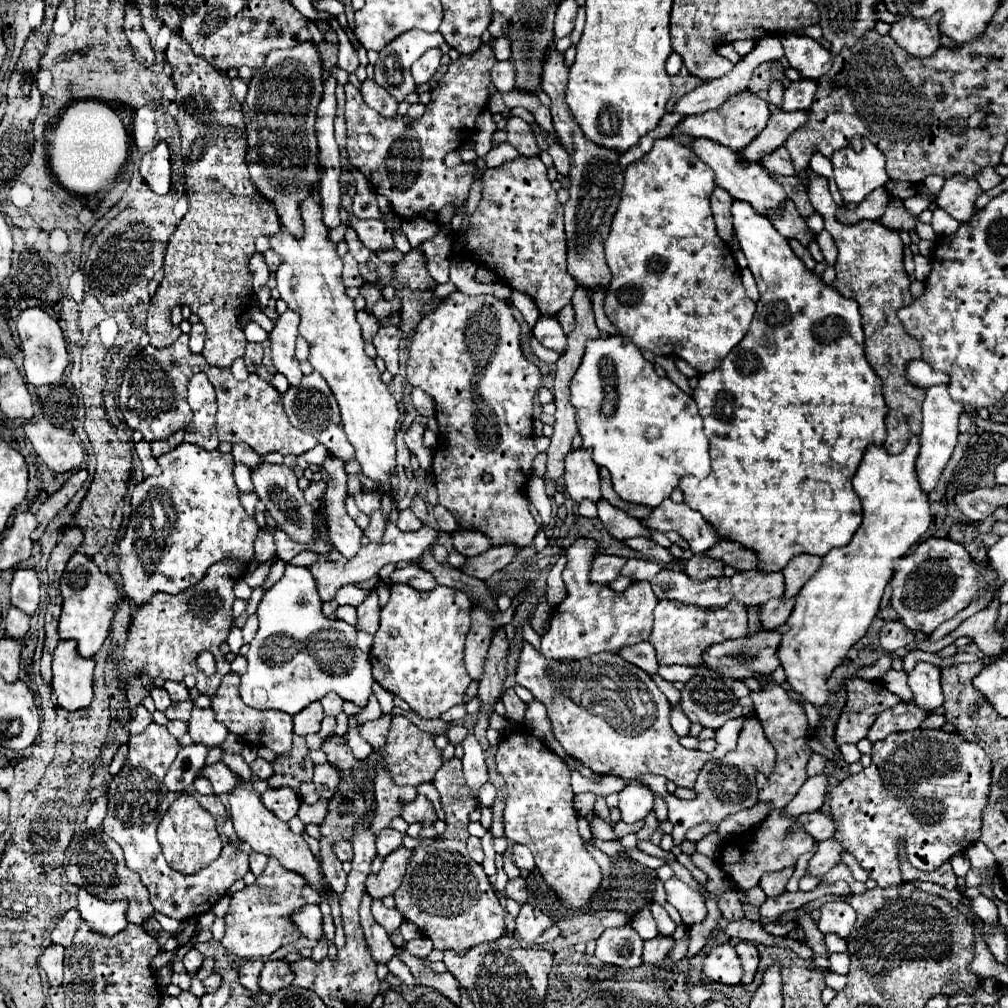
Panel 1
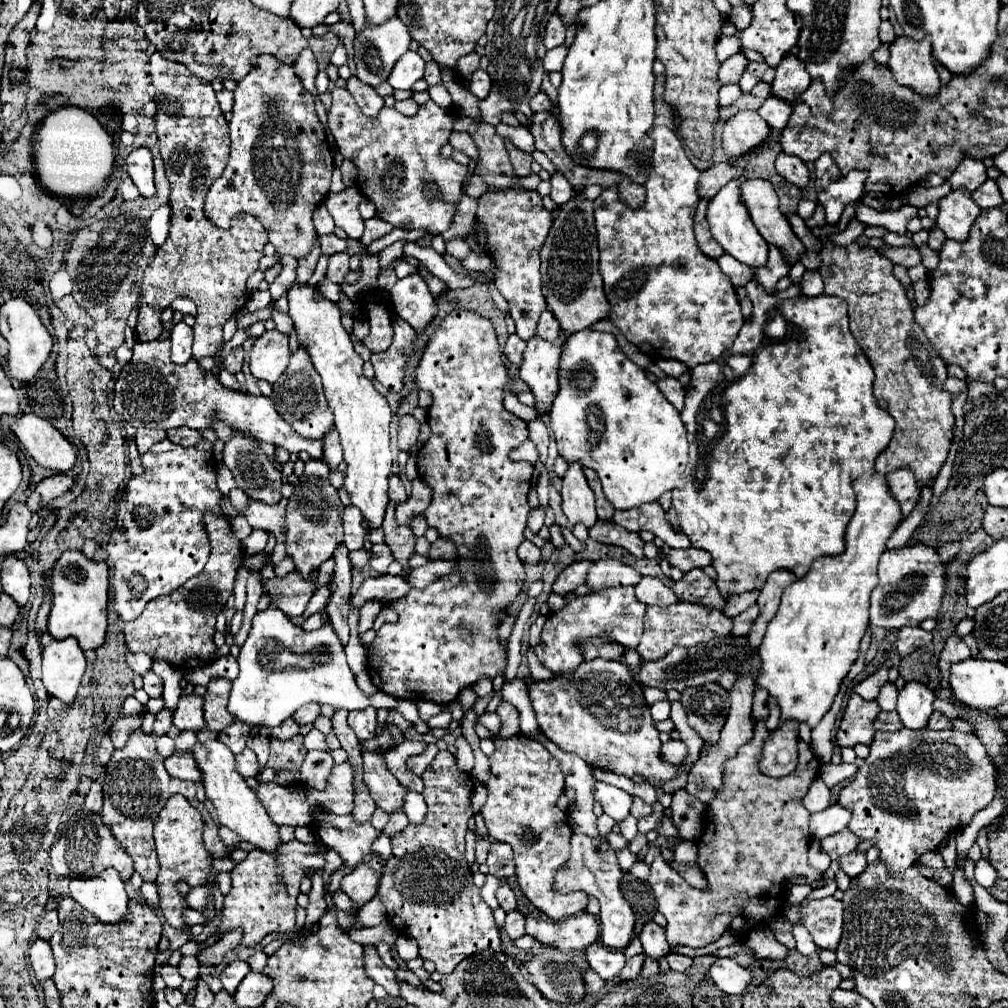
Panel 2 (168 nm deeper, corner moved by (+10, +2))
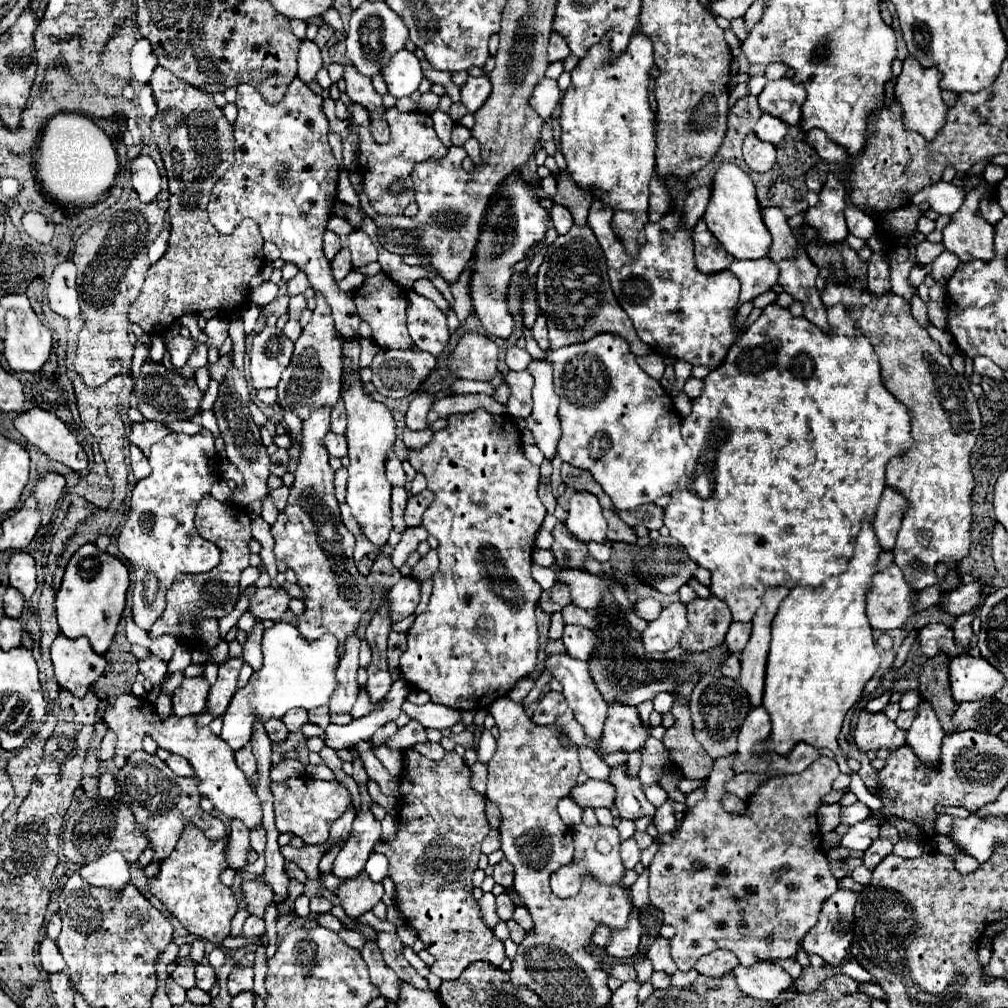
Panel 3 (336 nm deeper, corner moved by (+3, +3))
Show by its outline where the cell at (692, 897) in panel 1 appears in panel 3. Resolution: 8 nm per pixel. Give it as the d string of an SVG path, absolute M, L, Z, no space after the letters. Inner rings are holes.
M735 755L715 761L707 779L707 797L685 811L673 841L661 843L649 865L651 905L663 911L663 921L677 931L669 941L669 947L679 971L693 969L701 955L715 949L733 951L745 967L767 959L795 959L801 939L817 923L823 903L839 889L821 849L821 833L817 825L817 811L823 805L821 797L831 793L831 785L839 775L835 759L821 757L805 773L769 779L753 797L749 797L747 813L743 815L731 815L721 807L721 797L725 795L723 785L735 775L731 771L733 761ZM695 859L705 861L707 869L697 871L693 867ZM789 883L795 883L795 889L789 889ZM765 935L773 937L773 945L765 941Z

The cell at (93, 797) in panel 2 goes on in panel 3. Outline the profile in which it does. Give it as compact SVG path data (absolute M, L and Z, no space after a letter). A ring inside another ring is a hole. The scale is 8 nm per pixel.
M107 771L101 775L101 783L99 783L99 797L105 797L105 799L113 799L115 797L115 777Z

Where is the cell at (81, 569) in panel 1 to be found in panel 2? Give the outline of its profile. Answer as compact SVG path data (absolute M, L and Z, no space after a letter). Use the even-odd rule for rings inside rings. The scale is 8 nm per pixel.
M80 550L64 552L54 564L54 602L48 618L52 638L76 638L82 650L96 650L104 642L108 626L108 564L88 560Z

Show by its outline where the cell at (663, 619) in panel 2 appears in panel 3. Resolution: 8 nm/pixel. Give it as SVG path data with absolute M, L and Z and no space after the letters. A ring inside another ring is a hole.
M671 603L661 611L661 615L649 623L647 631L641 635L641 641L645 645L645 651L669 651L679 643L679 637L683 629L687 627L687 615L685 605Z

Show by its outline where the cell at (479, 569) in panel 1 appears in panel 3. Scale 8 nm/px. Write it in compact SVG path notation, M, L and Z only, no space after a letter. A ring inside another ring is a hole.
M403 577L391 591L389 591L389 619L397 623L409 615L413 615L415 607L419 605L419 587L421 583L413 577Z

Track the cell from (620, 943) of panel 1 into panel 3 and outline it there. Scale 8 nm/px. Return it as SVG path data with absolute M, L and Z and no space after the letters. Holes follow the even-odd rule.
M621 963L613 967L611 975L621 979L621 981L633 981L633 979L637 979L637 971L631 965L621 965Z

